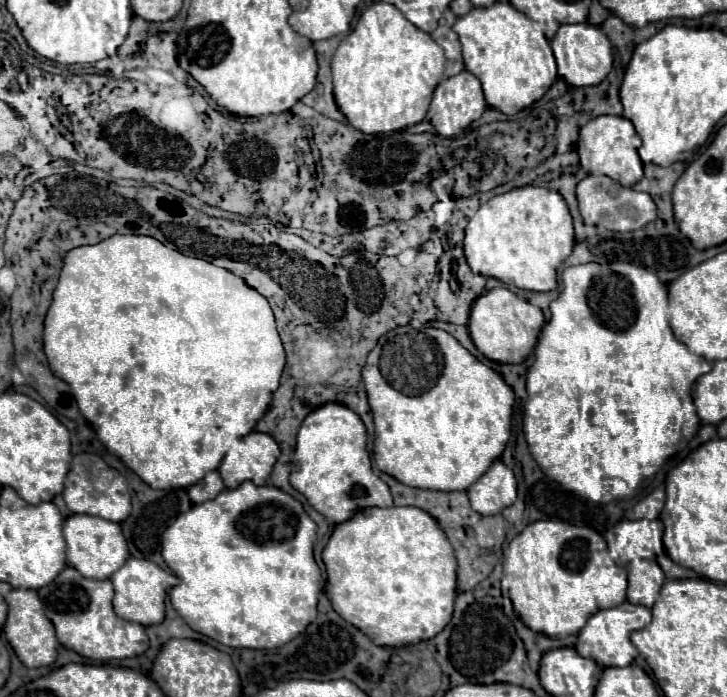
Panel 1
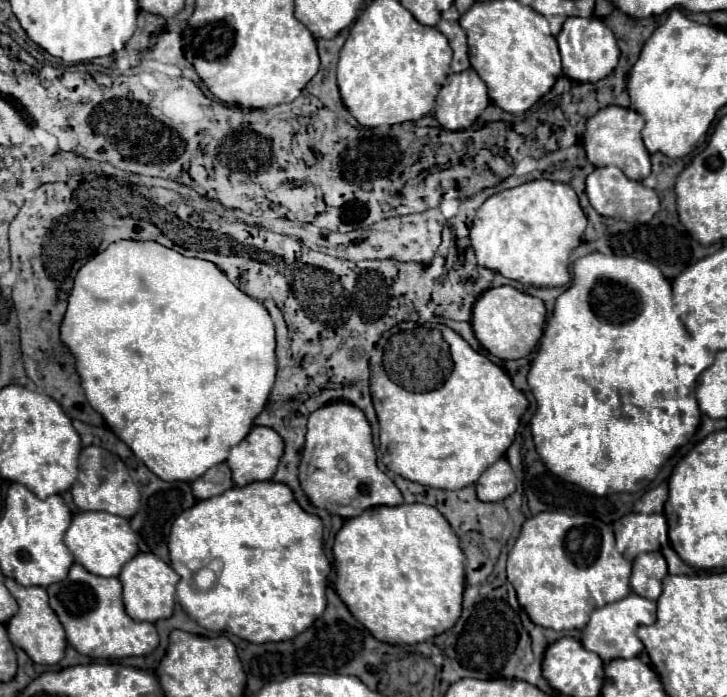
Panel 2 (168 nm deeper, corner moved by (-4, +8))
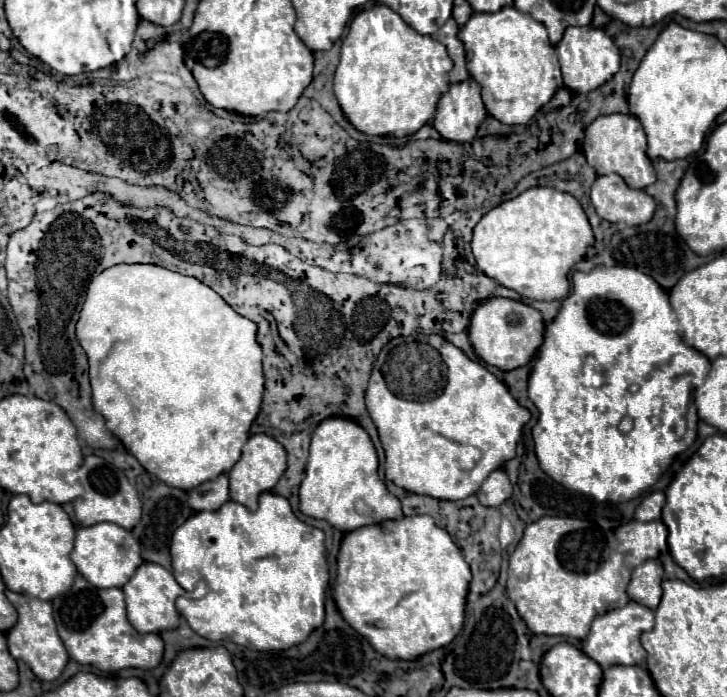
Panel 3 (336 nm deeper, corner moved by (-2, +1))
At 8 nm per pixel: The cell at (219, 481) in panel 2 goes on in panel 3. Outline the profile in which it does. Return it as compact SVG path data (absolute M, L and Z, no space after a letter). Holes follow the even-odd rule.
M219 475L193 491L189 491L189 505L193 511L215 511L229 501L229 481L227 475Z

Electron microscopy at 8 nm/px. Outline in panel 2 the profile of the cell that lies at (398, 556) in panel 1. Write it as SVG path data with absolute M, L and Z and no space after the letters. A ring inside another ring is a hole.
M425 504L375 506L345 520L335 536L335 592L381 642L419 644L449 630L461 616L465 556L439 510Z

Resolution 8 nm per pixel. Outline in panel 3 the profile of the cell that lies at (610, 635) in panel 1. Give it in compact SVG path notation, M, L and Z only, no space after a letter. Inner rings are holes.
M629 601L625 607L621 609L613 609L605 615L599 615L593 619L591 631L587 635L587 639L583 641L583 651L597 661L603 669L611 667L611 665L643 665L647 651L643 649L639 637L643 631L649 631L653 627L653 611L647 609L645 605L639 605L635 601Z

